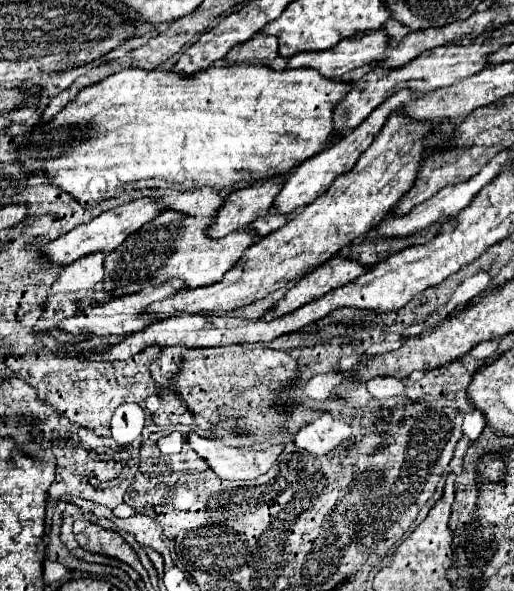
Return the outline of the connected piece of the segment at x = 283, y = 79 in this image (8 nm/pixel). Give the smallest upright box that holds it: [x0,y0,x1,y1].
[18,63,348,209]

